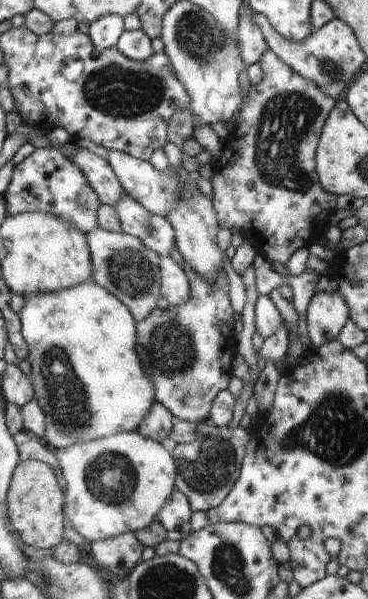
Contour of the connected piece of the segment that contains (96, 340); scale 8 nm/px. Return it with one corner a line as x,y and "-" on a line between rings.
94,282
91,284
80,284
73,286
69,290
59,290
53,294
33,294
24,298
25,307
18,313
20,318
20,327
25,344
28,348
28,357
26,360
31,364
31,381
33,390
36,390
35,400
43,407
47,415
47,433
43,439
52,450
61,450
79,442
96,441
97,438
105,438
117,432
135,432
141,426
141,422
147,418
151,406
156,401
155,386
151,382
148,374
145,374
144,367
141,366
141,360
137,356
137,330
136,322
129,312
129,308
119,302
111,292
105,288
97,286

